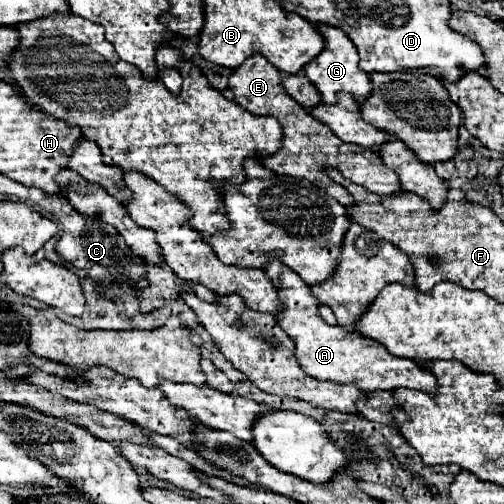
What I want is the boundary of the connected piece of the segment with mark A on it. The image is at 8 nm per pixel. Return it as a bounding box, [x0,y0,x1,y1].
[266,258,436,394]

